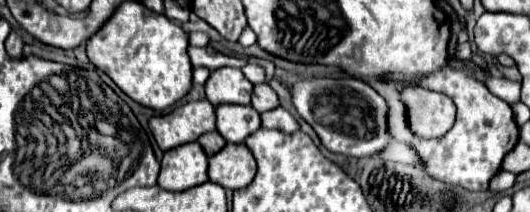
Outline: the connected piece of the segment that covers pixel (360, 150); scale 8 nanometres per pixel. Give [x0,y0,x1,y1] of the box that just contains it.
[292,77,390,157]

